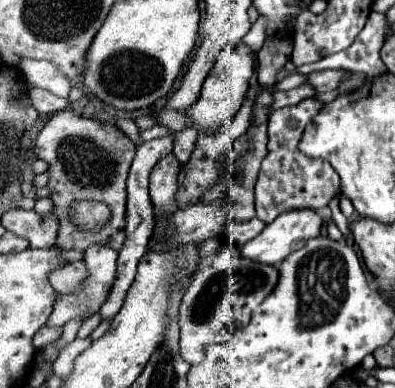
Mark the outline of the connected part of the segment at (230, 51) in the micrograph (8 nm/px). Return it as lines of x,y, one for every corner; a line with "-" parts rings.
244,43
228,45
218,55
216,65
210,69
210,73
202,85
200,99
186,111
188,119
192,121
192,125
196,125
196,129
200,133
222,131
232,123
232,119
236,117
236,113
240,111
240,107
246,99
246,91
248,91
248,83
254,73
254,67
256,67
256,53

